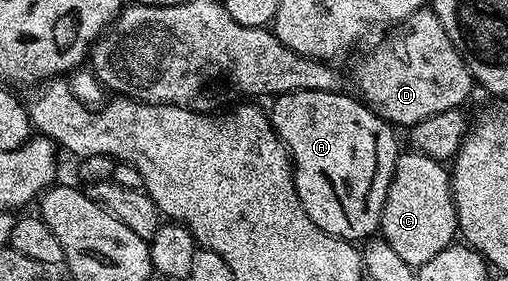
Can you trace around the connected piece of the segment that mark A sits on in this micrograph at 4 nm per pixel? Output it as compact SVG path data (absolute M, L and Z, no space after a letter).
M344 91L285 92L272 101L277 136L289 149L293 181L303 210L327 234L365 242L381 227L381 211L399 155L394 125Z

